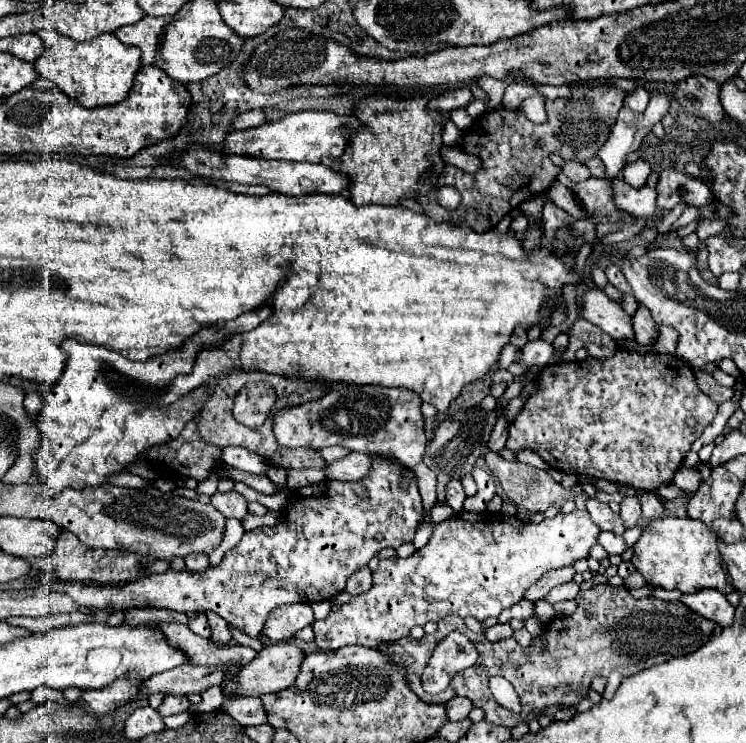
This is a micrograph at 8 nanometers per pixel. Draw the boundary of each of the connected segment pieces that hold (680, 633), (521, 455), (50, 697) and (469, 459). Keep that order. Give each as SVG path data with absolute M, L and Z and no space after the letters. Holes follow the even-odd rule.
M609 583L597 585L589 591L579 591L575 597L579 603L577 611L567 617L559 617L561 625L547 625L543 637L547 639L545 651L541 651L541 637L533 637L529 647L521 647L515 639L501 639L501 641L487 641L484 634L471 632L461 617L449 615L439 621L439 629L433 635L425 635L421 639L403 637L395 647L377 647L377 651L385 653L391 663L401 667L407 675L407 683L423 699L421 689L421 673L425 663L433 653L433 645L451 631L465 634L470 641L475 643L479 651L479 659L475 667L459 673L451 681L451 689L455 695L469 697L471 703L485 711L485 719L491 723L513 727L531 713L541 713L545 707L551 705L577 705L581 693L589 689L591 679L597 675L609 675L613 669L621 671L625 677L639 673L647 667L665 663L673 657L681 657L687 653L697 651L705 645L715 629L715 623L695 615L683 603L669 603L655 597L635 599L631 593L621 587L611 587ZM501 675L505 677L517 691L521 699L521 715L511 713L509 709L501 707L491 691L489 691L489 677Z
M529 449L520 450L515 452L517 460L527 465L533 465L533 467L537 467L537 469L547 469L549 465L535 453L535 451L529 451Z
M39 687L39 689L31 691L31 701L33 701L35 705L47 703L47 701L57 701L57 703L61 703L61 705L67 703L67 699L61 695L61 691L55 691L55 689L51 689L51 687Z
M469 407L439 423L433 441L429 445L429 451L423 457L423 461L437 473L437 503L445 503L445 485L451 479L461 479L465 473L469 473L477 463L477 459L483 455L495 419L497 417L493 411L485 411L481 407Z

